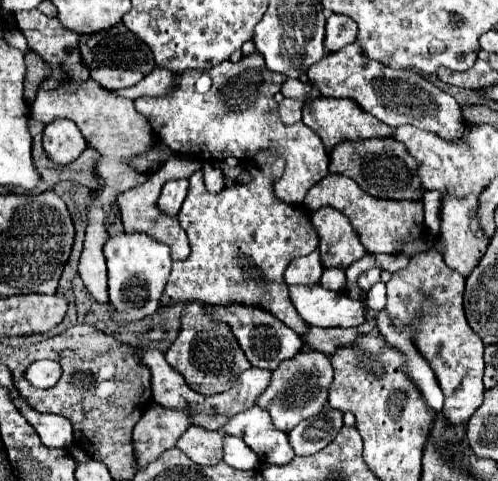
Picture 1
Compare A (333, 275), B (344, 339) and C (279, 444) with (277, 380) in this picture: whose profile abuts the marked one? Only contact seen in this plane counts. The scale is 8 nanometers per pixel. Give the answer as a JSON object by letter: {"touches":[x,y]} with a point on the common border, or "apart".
{"A":"apart","B":{"touches":[317,350]},"C":{"touches":[271,419]}}

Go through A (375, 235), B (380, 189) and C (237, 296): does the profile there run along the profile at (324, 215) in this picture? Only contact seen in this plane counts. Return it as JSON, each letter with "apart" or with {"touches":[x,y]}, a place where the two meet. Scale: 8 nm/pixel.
{"A":{"touches":[348,220]},"B":"apart","C":{"touches":[313,228]}}

